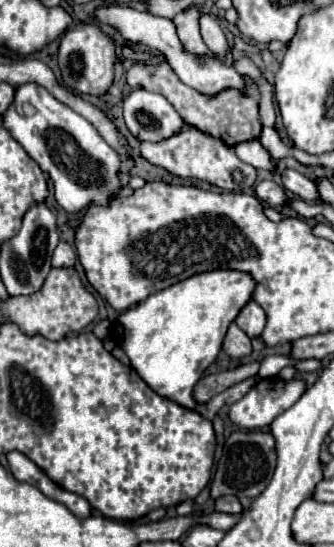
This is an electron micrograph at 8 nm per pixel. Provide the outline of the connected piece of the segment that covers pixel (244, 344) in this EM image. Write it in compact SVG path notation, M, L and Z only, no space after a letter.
M237 324L229 326L229 332L223 340L223 350L227 356L231 358L243 358L251 354L251 340L247 334L243 334L243 330Z

